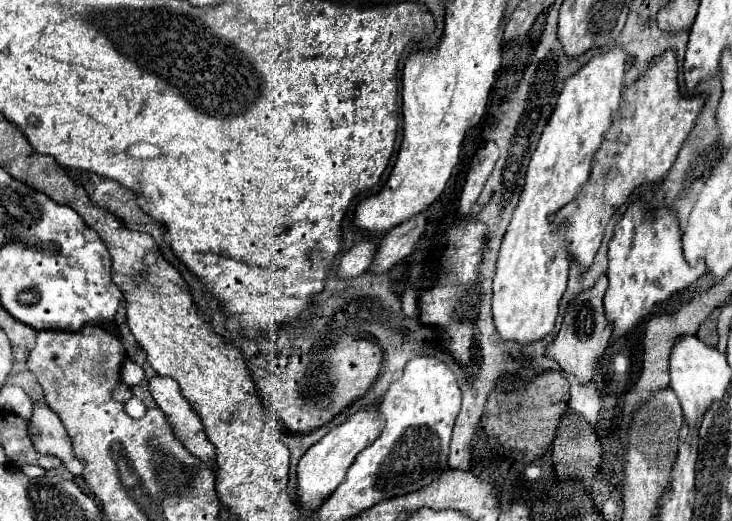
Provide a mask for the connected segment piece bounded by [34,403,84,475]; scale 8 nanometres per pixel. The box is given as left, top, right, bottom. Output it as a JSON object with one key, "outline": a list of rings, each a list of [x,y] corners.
{"outline":[[[34,405],[34,425],[40,429],[40,435],[34,441],[36,451],[58,457],[72,475],[82,475],[84,465],[72,455],[72,441],[68,439],[62,421],[54,415],[54,411],[48,405]]]}

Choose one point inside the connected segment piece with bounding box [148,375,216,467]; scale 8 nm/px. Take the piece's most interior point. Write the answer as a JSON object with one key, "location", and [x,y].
{"location":[186,425]}

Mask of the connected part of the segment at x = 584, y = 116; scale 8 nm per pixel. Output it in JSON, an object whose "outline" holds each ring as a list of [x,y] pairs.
{"outline":[[[622,47],[592,57],[578,73],[570,75],[558,97],[556,109],[542,131],[540,143],[530,159],[526,183],[520,201],[504,235],[494,275],[494,327],[506,341],[530,345],[552,333],[562,293],[566,291],[570,261],[562,259],[564,231],[560,223],[550,223],[548,215],[568,205],[584,187],[590,173],[590,161],[602,145],[612,115],[620,105],[620,89],[624,81],[626,53]]]}

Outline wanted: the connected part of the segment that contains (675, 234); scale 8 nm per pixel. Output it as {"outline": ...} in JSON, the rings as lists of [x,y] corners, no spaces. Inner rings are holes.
{"outline":[[[638,199],[628,207],[622,221],[614,229],[608,247],[608,289],[604,295],[604,311],[612,323],[612,339],[628,337],[660,301],[686,289],[706,273],[704,263],[688,267],[682,255],[682,231],[678,219],[660,207],[652,219],[646,219],[646,203]]]}

